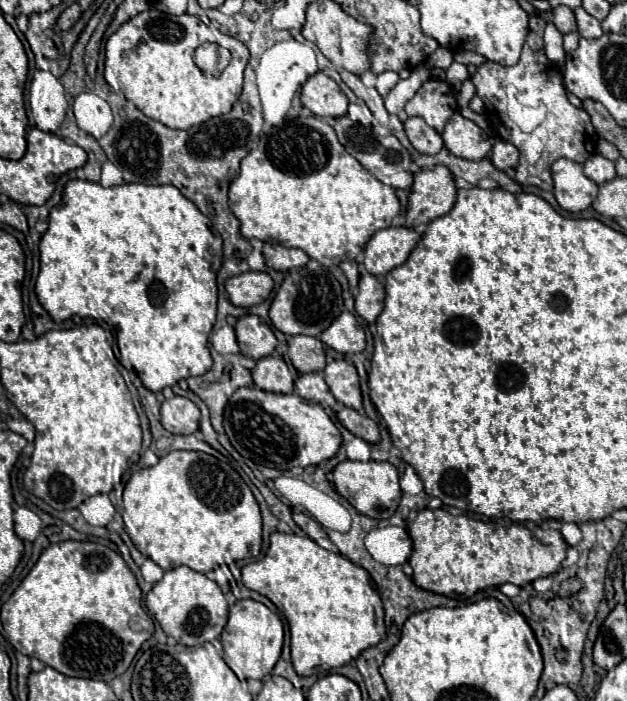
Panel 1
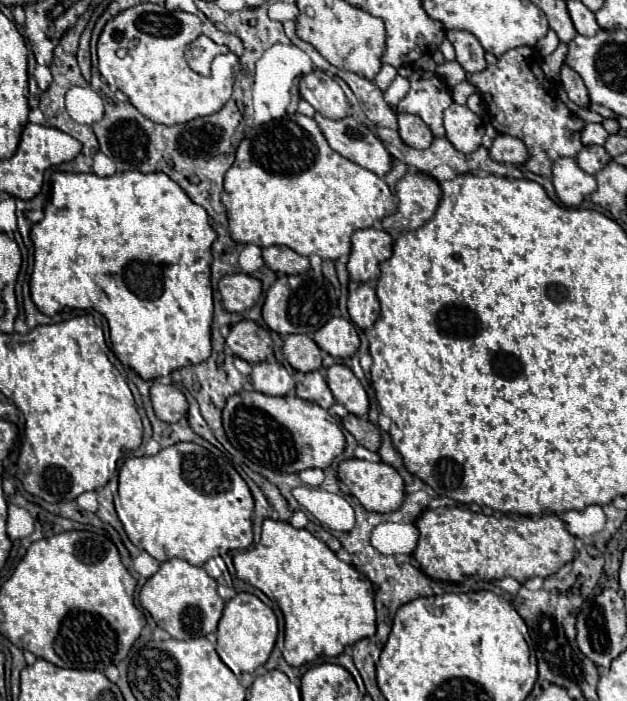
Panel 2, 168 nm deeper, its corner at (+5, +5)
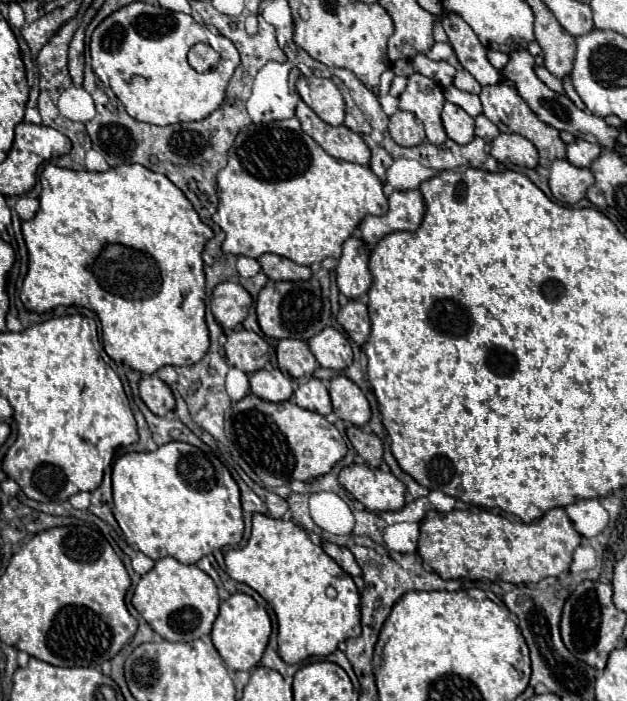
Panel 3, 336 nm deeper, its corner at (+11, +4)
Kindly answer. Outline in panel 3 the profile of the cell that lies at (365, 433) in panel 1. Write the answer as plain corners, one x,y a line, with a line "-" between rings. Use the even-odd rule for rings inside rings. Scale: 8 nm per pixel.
349,425
347,427
347,437
353,443
355,451
367,461
369,467
379,467
381,459
383,459
383,443
375,433
367,433
361,427

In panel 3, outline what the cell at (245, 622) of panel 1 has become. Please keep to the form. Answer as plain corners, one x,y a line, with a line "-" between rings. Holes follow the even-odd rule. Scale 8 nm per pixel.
235,593
229,599
221,601
219,615
213,623
211,639
217,653
223,660
229,672
251,671
259,665
267,641
271,635
271,621
263,607
257,605
257,601
245,593

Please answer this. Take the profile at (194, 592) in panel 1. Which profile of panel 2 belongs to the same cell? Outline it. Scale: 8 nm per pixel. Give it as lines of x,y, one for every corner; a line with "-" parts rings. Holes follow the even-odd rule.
183,558
163,562
157,574
143,584
139,602
153,616
157,626
177,640
191,640
215,632
225,608
223,598
217,594
217,582
201,566
193,566

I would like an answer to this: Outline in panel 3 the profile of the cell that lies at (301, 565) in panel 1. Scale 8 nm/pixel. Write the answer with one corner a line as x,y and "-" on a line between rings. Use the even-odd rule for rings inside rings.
261,513
253,515
253,533
243,549
229,549
225,553
227,575
239,583
255,589
273,609
279,623
279,657
293,665
307,657
327,657
341,641
361,635
361,597
349,573
345,573
319,545
315,545
307,531
293,521
273,519

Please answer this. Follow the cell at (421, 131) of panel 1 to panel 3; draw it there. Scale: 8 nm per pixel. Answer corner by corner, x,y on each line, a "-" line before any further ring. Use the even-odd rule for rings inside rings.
397,111
389,123
389,135
401,147
415,147
425,141
423,123
407,111

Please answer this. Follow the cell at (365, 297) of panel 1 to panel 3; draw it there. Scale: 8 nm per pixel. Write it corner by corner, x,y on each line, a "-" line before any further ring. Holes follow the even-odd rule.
349,299
341,311
337,313
337,321
339,325
347,331
347,335
357,343
363,345
369,337
369,313
367,313
367,305
359,299

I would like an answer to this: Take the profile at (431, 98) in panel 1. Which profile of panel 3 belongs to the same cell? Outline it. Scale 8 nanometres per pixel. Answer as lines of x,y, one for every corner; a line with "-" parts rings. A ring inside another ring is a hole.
413,73
405,91
399,95
399,109
415,113
417,119
425,125
427,141
435,145
441,145
447,139
445,129
441,125
443,103
445,97
441,85
421,73

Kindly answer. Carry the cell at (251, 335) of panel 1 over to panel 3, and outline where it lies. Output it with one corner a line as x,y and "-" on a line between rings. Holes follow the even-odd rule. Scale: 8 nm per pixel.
235,329
225,341
227,361
245,373
253,373
265,367
269,361
269,343
253,331

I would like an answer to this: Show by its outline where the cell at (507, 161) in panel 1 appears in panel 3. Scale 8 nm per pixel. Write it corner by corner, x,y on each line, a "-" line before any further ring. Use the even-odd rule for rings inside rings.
501,133
491,141
489,153
499,163
513,163
517,167
537,167
537,149
531,141
517,133

